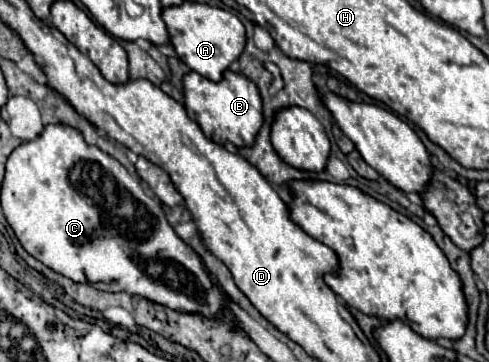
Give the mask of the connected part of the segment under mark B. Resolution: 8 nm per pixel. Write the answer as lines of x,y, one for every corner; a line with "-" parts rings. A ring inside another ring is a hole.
192,71
184,77
184,99
188,115
196,119
204,135
214,143
232,143
238,149
252,147
256,143
256,135
264,125
262,99
258,87
242,73
226,71
220,83
212,83
210,79

